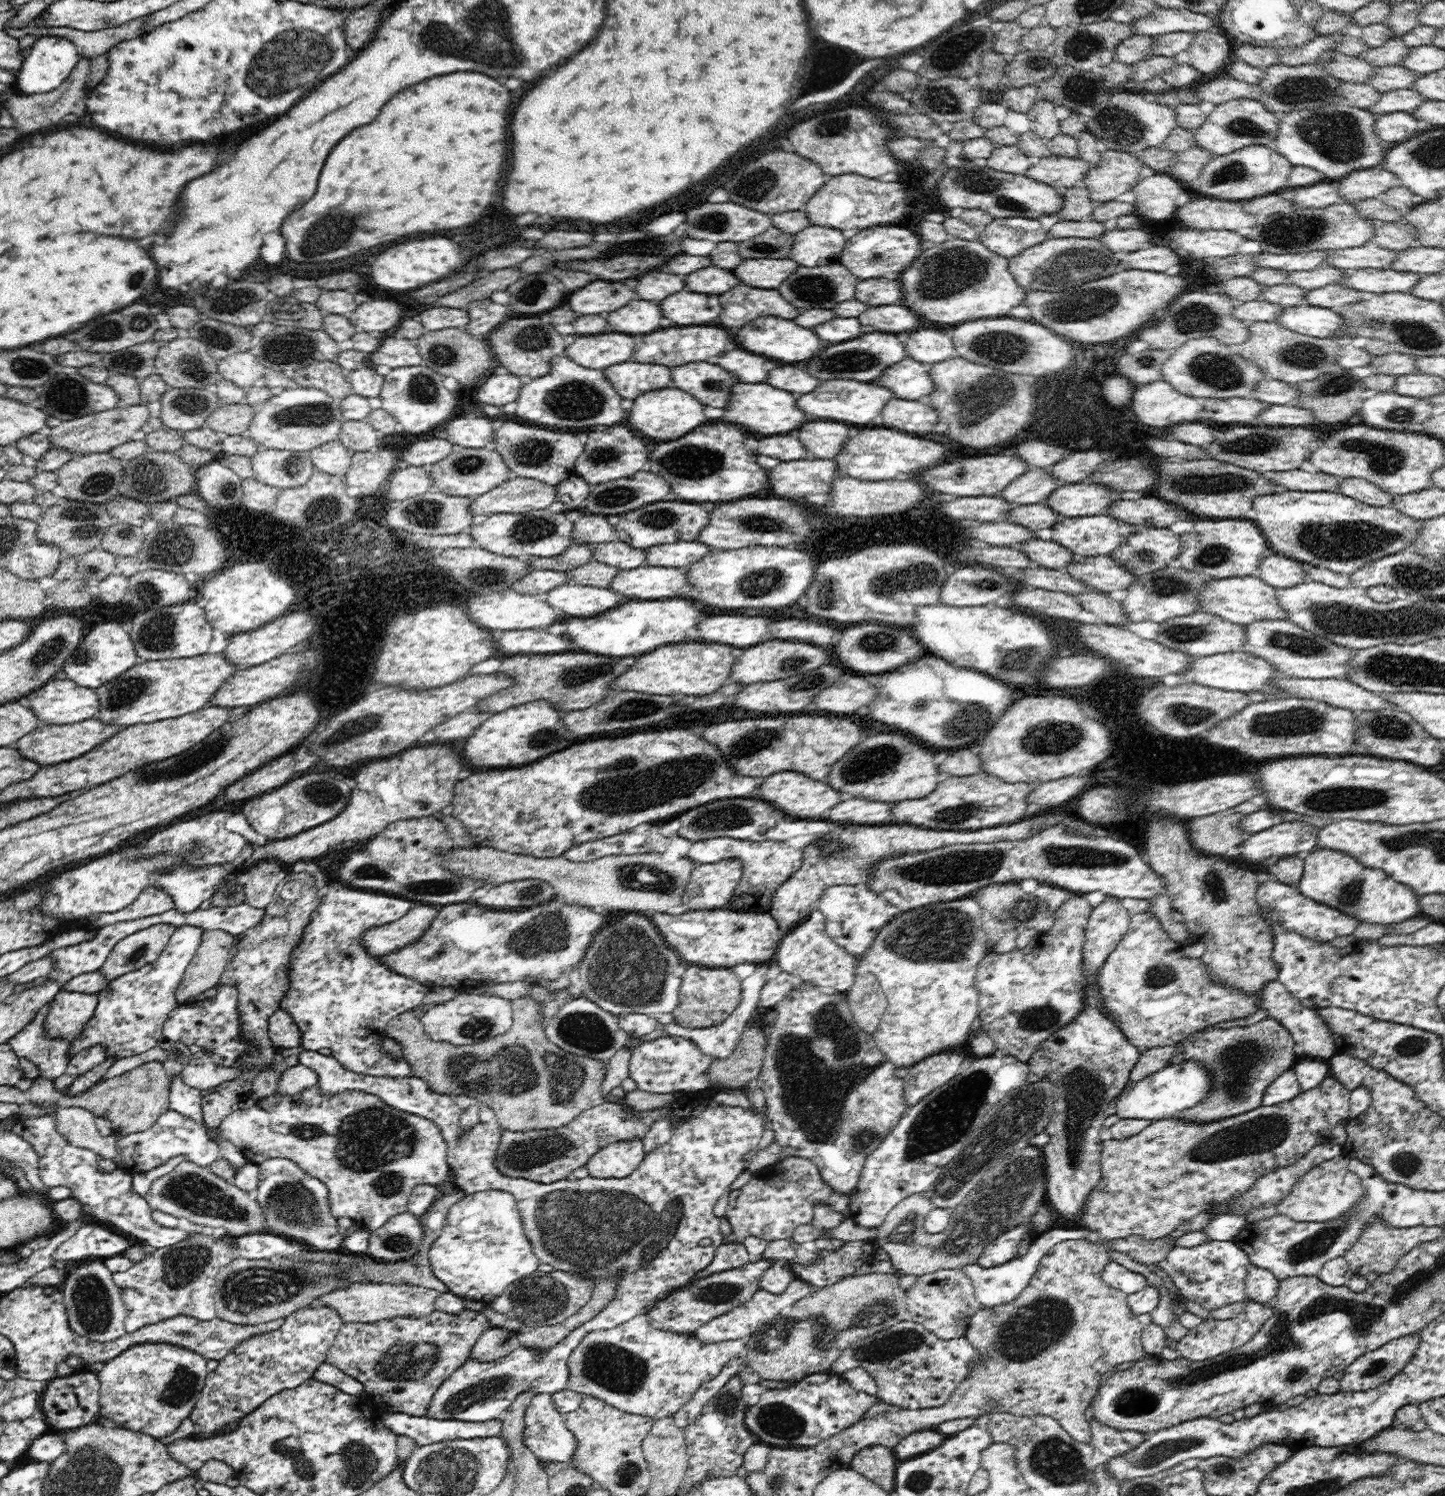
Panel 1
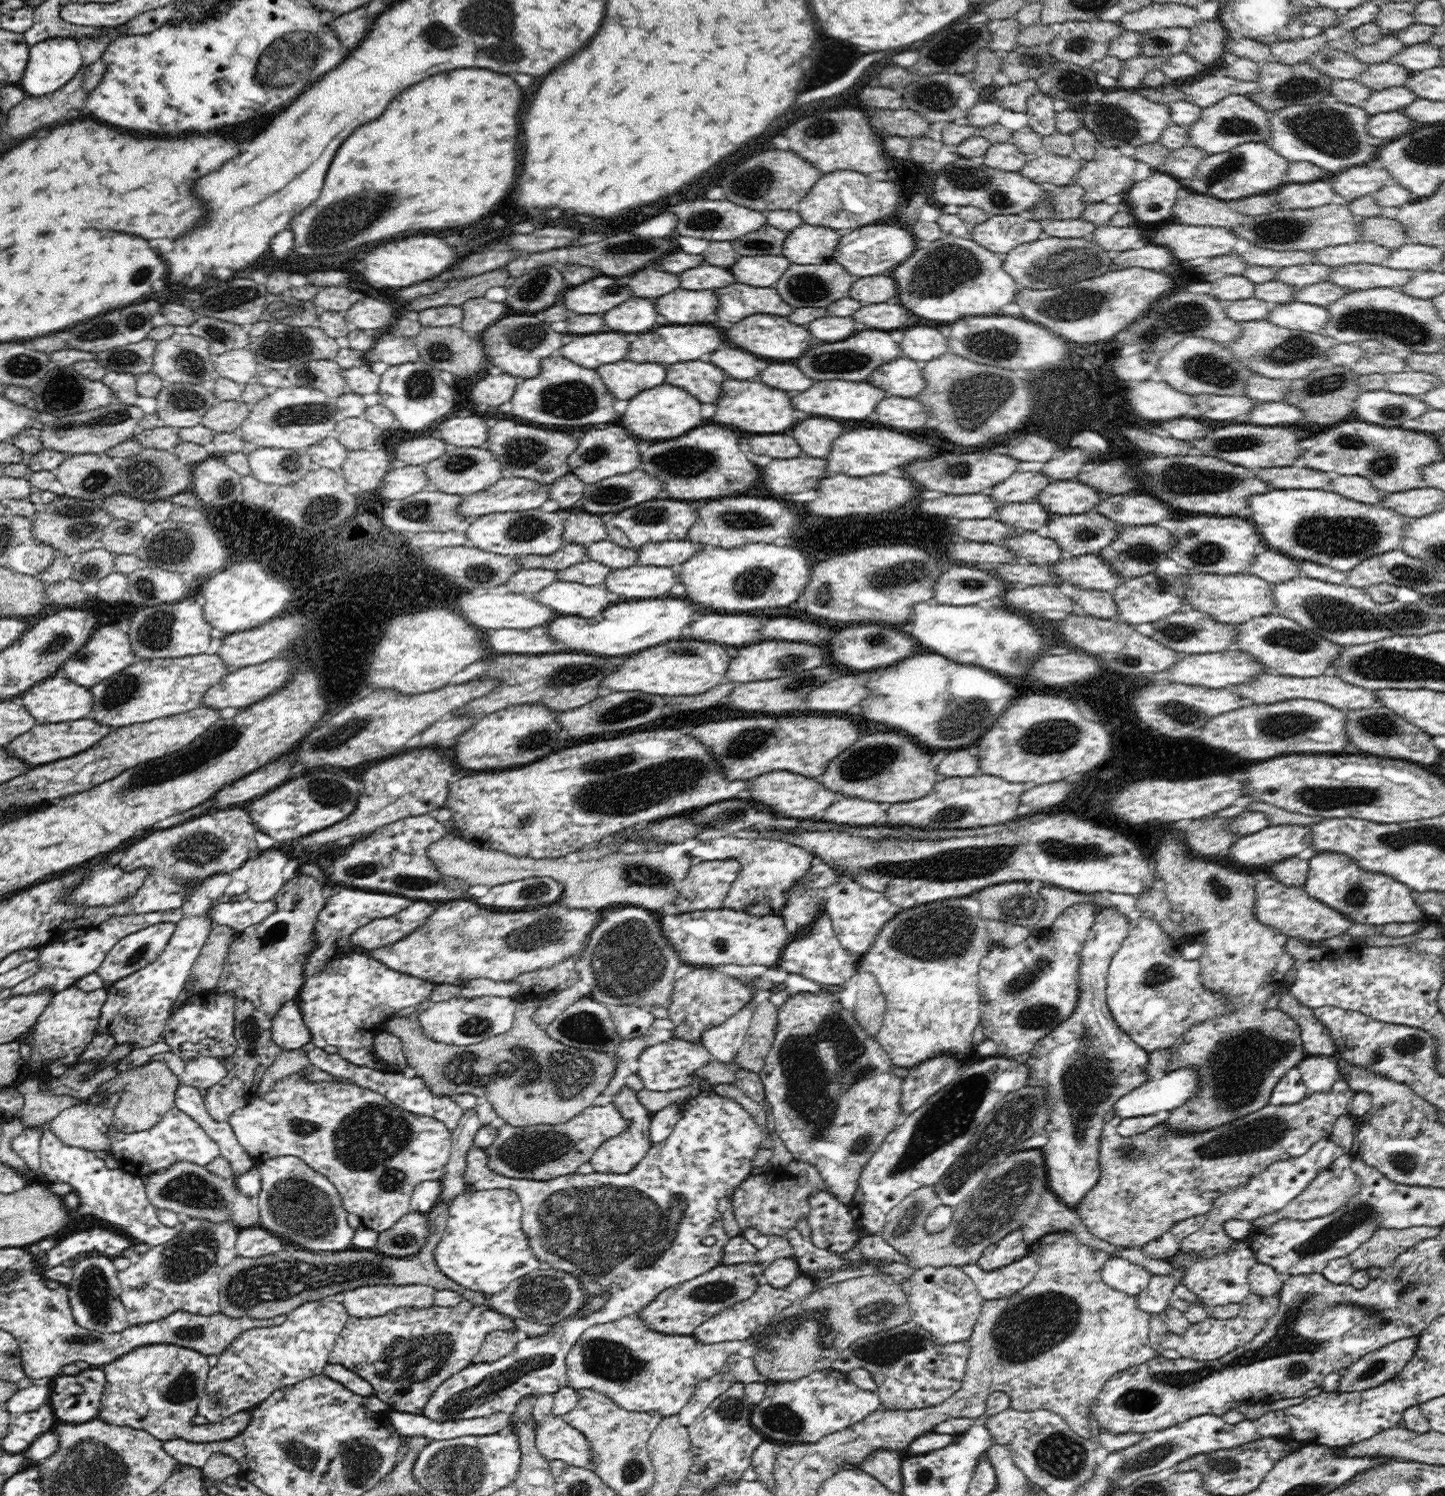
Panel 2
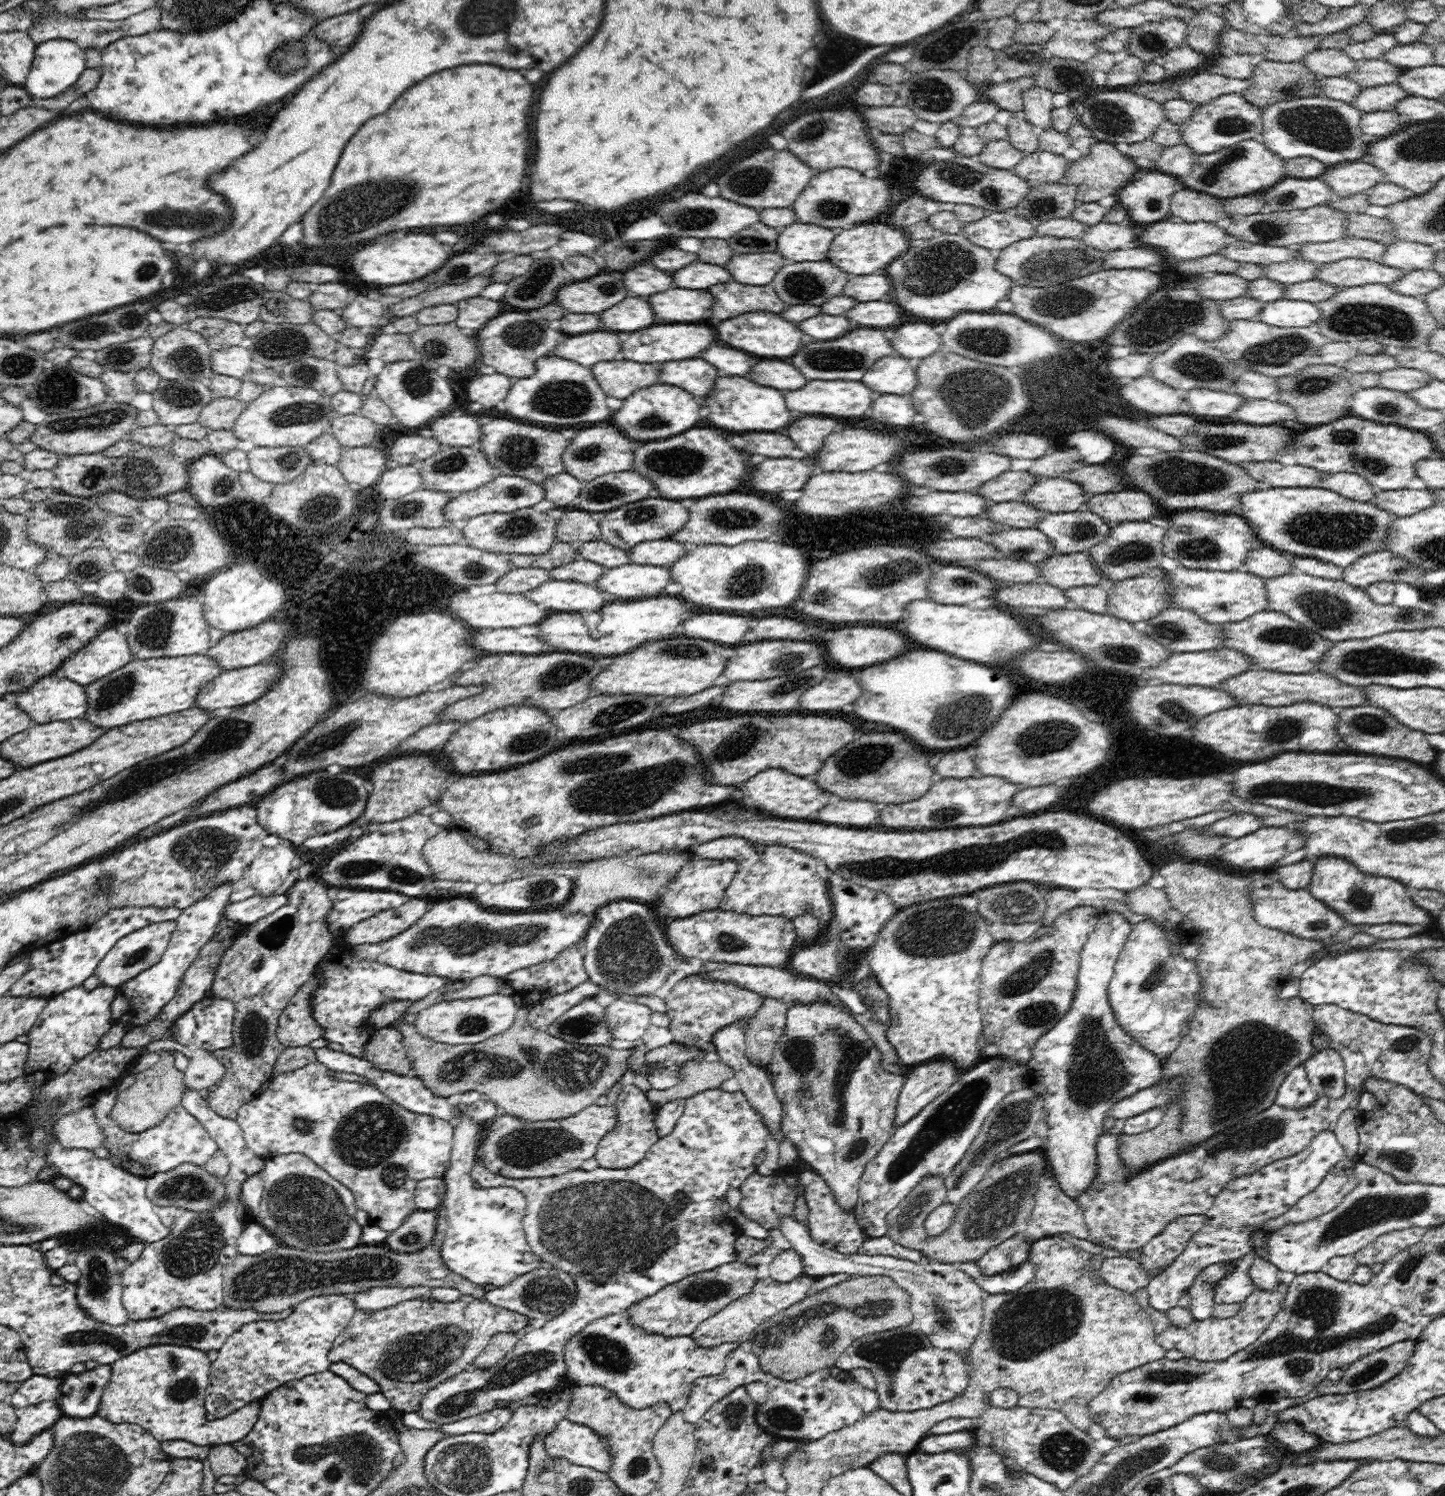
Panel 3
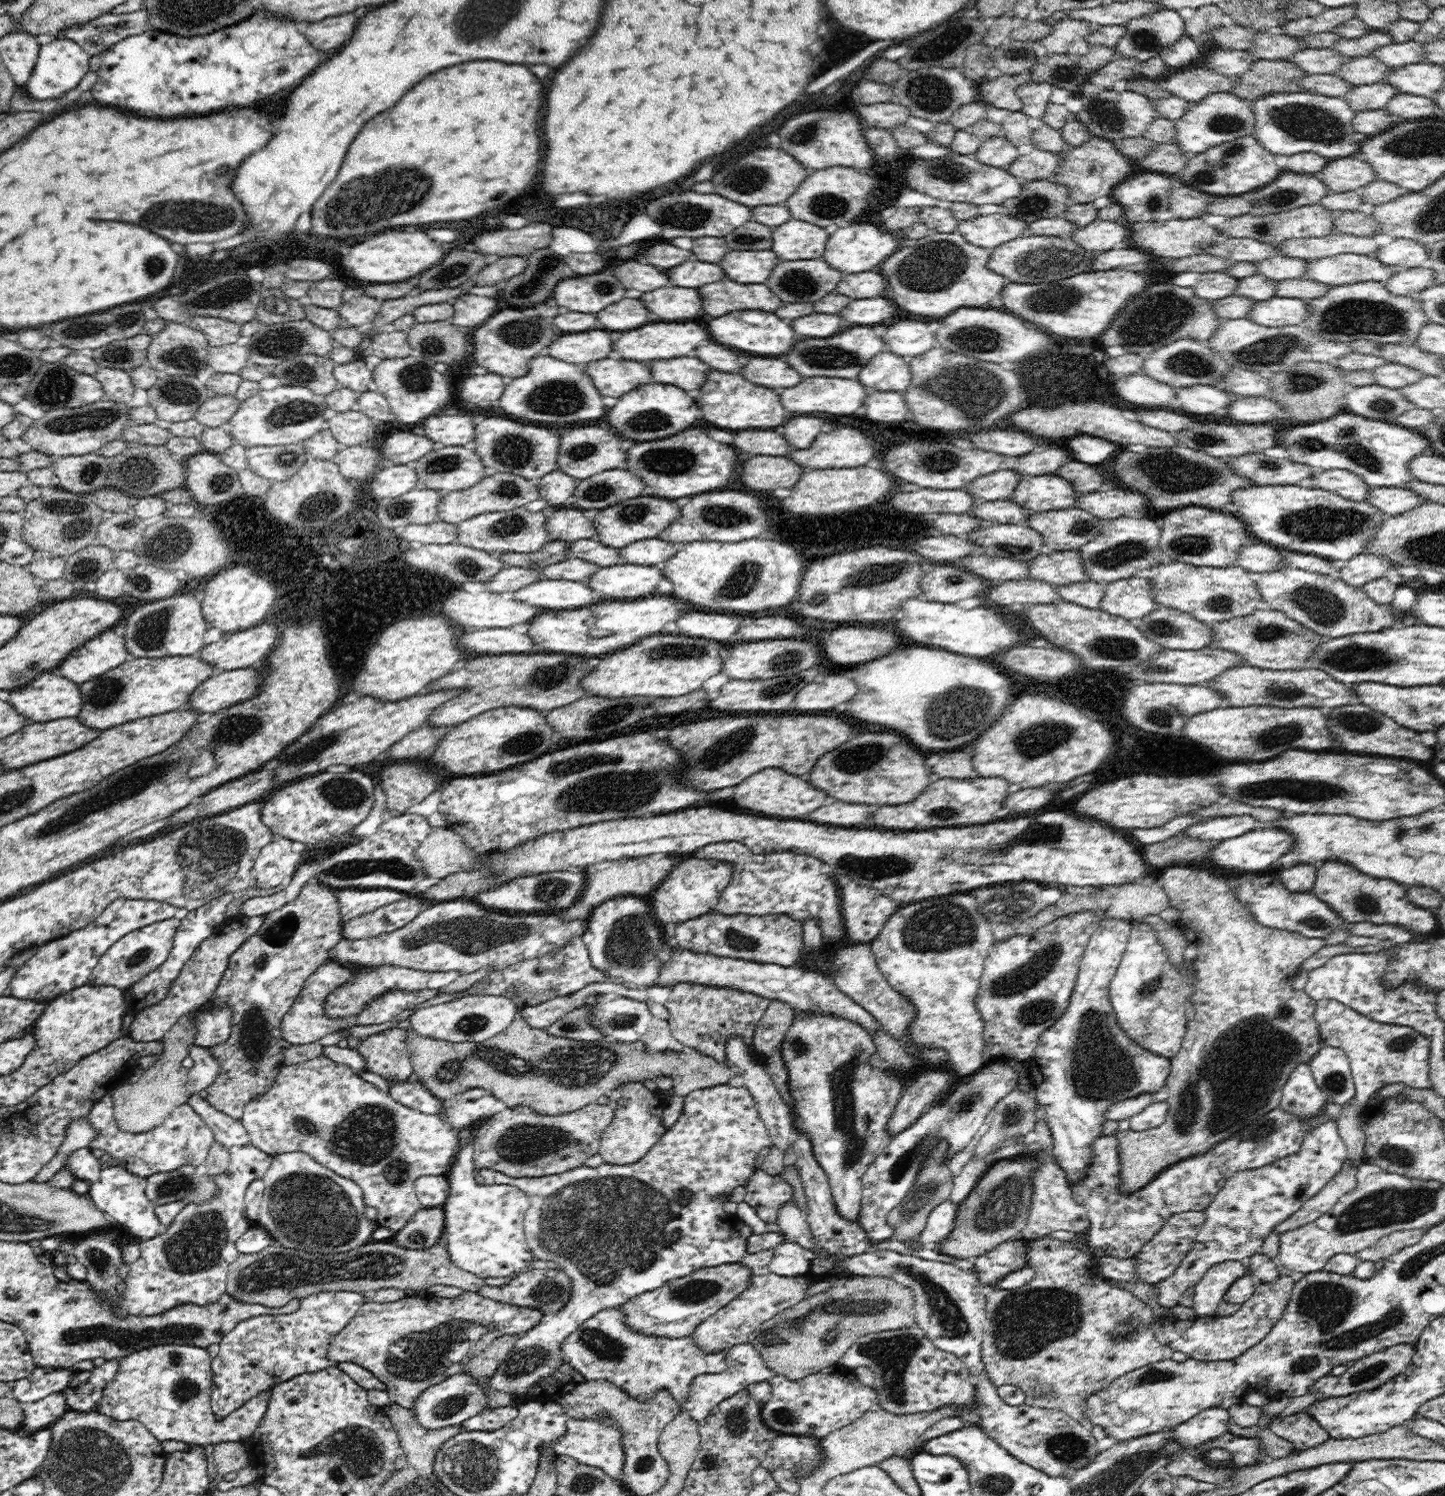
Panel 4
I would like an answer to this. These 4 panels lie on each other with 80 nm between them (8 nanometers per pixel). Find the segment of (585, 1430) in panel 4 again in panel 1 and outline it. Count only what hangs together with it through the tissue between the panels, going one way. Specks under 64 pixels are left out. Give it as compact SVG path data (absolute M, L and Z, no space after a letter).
M548 1393L535 1394L526 1406L522 1443L538 1459L550 1462L567 1462L575 1454L578 1443Z

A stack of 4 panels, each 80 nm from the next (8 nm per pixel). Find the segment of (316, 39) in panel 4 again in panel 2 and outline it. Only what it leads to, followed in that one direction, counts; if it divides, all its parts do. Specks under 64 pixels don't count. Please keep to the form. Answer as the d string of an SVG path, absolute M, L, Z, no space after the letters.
M358 8L348 14L330 17L328 24L331 24L333 33L340 39L344 49L354 50L354 46L360 46L368 34L370 16L366 8Z

